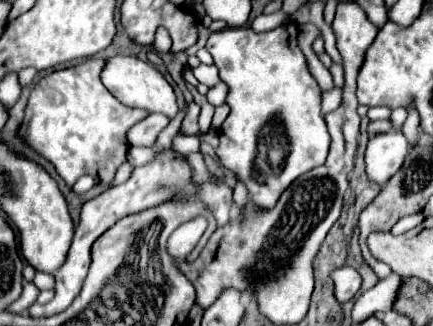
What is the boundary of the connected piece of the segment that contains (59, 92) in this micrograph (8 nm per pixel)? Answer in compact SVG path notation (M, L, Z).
M90 58L78 66L50 72L34 86L28 106L26 106L26 118L20 126L20 136L54 164L56 172L64 178L64 182L68 186L74 186L74 182L84 174L90 174L96 180L96 184L108 184L114 178L116 168L126 162L126 152L128 152L126 132L128 132L128 128L148 116L148 112L144 112L144 110L132 110L132 108L120 104L108 92L108 88L100 80L104 66L106 66L104 58Z

